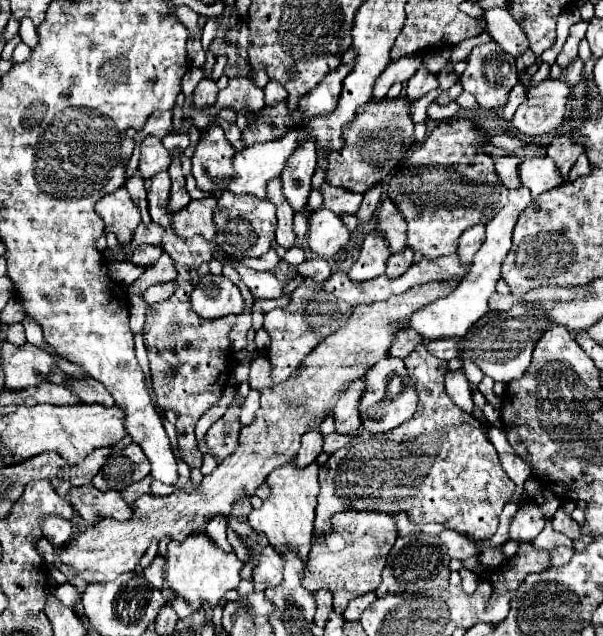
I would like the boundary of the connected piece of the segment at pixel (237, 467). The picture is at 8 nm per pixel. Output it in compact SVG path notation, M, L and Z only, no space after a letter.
M451 277L449 281L433 281L409 289L403 295L393 295L387 301L377 301L371 305L359 305L347 323L335 333L327 335L311 355L303 359L303 365L291 381L283 385L273 385L261 391L261 407L255 413L251 425L245 425L239 435L239 447L235 453L225 457L219 467L203 479L195 493L175 491L173 495L143 495L131 503L131 521L103 519L93 527L77 533L61 551L59 561L71 569L73 575L91 575L91 582L108 582L121 573L135 571L139 559L147 551L151 541L161 541L163 537L183 541L187 535L203 531L205 523L213 515L229 515L233 501L241 491L253 495L255 489L267 479L267 475L295 459L299 451L301 435L307 429L321 425L325 411L335 407L335 401L343 389L359 379L371 365L387 355L399 329L391 329L391 321L407 319L417 309L445 297L459 285L461 277Z

